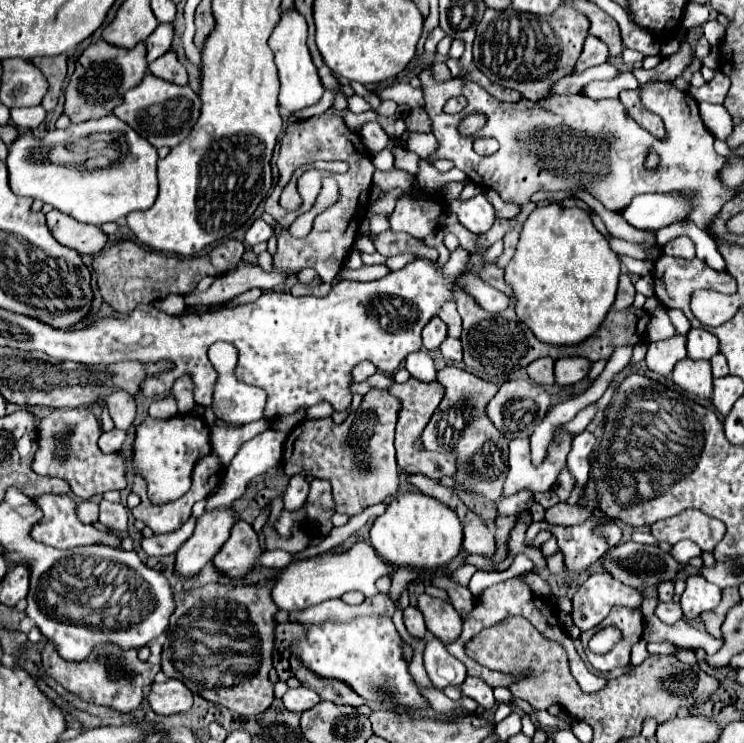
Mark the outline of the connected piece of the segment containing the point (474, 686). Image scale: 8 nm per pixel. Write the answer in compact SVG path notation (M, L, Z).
M467 677L461 685L461 693L465 697L471 697L473 701L477 701L483 709L493 709L495 707L495 697L493 697L493 687L489 687L487 683L483 683L483 679L475 679L475 677Z

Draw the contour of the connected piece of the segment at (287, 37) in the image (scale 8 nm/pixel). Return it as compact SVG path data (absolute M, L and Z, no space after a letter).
M289 11L283 13L277 27L273 29L271 37L269 37L269 47L275 53L275 65L277 65L277 75L279 75L279 107L283 107L289 113L297 113L305 107L311 107L315 103L319 103L321 95L323 95L323 85L319 81L317 69L311 61L309 49L307 49L307 23L303 19L301 13L297 11Z

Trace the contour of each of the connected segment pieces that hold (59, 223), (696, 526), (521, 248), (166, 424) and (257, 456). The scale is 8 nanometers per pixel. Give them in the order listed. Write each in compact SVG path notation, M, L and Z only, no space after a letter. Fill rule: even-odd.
M57 209L47 213L47 227L61 245L79 251L81 255L99 253L107 243L107 235L99 227L79 223Z
M687 509L675 517L653 523L651 535L671 545L675 545L681 539L689 539L689 541L695 541L703 551L713 551L715 545L723 539L725 527L723 523L703 515L701 511Z
M551 203L535 209L523 223L517 251L505 267L505 281L513 289L517 317L539 341L575 345L587 339L611 309L619 265L617 253L593 227L587 211Z
M193 413L177 415L167 421L147 417L137 427L135 437L135 473L145 477L149 485L149 499L153 503L167 503L179 499L191 487L191 471L199 457L211 453L209 443L209 429L205 421Z
M267 429L267 431L263 431L261 435L257 435L255 439L243 443L241 449L239 449L239 453L237 453L237 455L233 457L233 461L229 463L221 485L217 487L215 493L211 493L211 495L207 497L207 511L217 509L217 507L231 507L233 501L239 499L239 497L245 493L247 483L249 483L255 475L261 475L261 473L265 473L267 469L277 467L279 461L281 461L285 437L287 437L287 433L281 433L281 431L275 431L275 429Z

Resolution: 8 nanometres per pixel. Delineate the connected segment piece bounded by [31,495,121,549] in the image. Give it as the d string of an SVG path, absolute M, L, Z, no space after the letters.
M43 495L43 499L35 499L35 503L43 509L43 519L33 527L33 539L57 549L79 547L79 545L93 545L93 543L107 543L107 545L121 545L121 537L97 531L93 525L85 525L77 517L77 501L69 495Z

